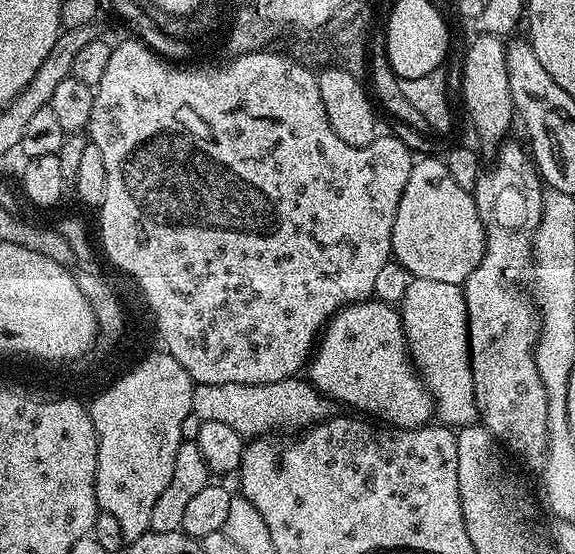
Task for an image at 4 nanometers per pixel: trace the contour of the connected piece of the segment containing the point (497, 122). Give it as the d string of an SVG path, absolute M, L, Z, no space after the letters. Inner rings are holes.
M481 34L465 50L461 62L460 97L465 97L465 110L473 121L473 130L485 146L496 148L506 141L509 125L515 122L511 84L507 84L506 43L493 34Z

